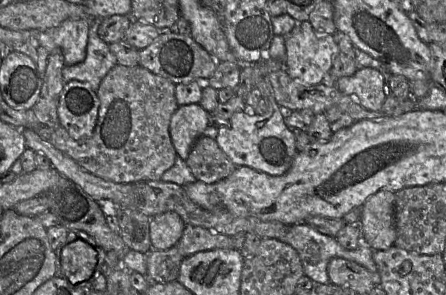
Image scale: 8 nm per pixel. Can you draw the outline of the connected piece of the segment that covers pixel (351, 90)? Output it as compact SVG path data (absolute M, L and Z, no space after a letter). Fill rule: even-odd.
M360 67L354 75L337 79L334 86L368 110L380 110L390 94L385 78L370 67Z

